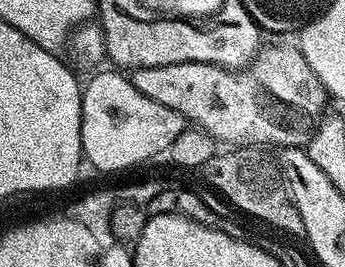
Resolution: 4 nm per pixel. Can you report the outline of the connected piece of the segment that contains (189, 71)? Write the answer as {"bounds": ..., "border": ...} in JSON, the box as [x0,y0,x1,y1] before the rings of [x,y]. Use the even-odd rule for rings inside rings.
{"bounds":[131,44,327,150],"border":[[[277,44],[274,48],[262,47],[248,64],[232,70],[220,64],[168,64],[158,68],[139,68],[132,73],[131,79],[147,98],[162,103],[163,106],[177,111],[190,125],[208,132],[217,142],[226,140],[229,146],[269,146],[278,144],[281,150],[301,148],[308,145],[311,133],[322,123],[327,93],[323,82],[307,66],[300,47]]]}

